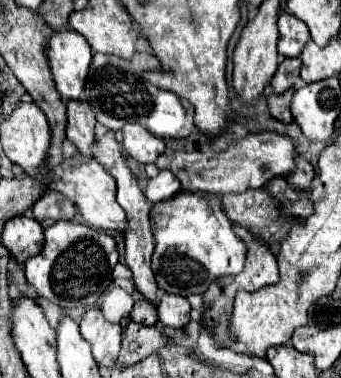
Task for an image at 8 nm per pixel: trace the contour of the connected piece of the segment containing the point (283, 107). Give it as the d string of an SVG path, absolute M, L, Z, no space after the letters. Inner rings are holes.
M294 87L276 95L276 93L270 93L268 95L268 107L270 107L270 113L284 121L284 123L290 123L292 121L292 111L290 111L290 103L292 103L292 95L294 95Z

